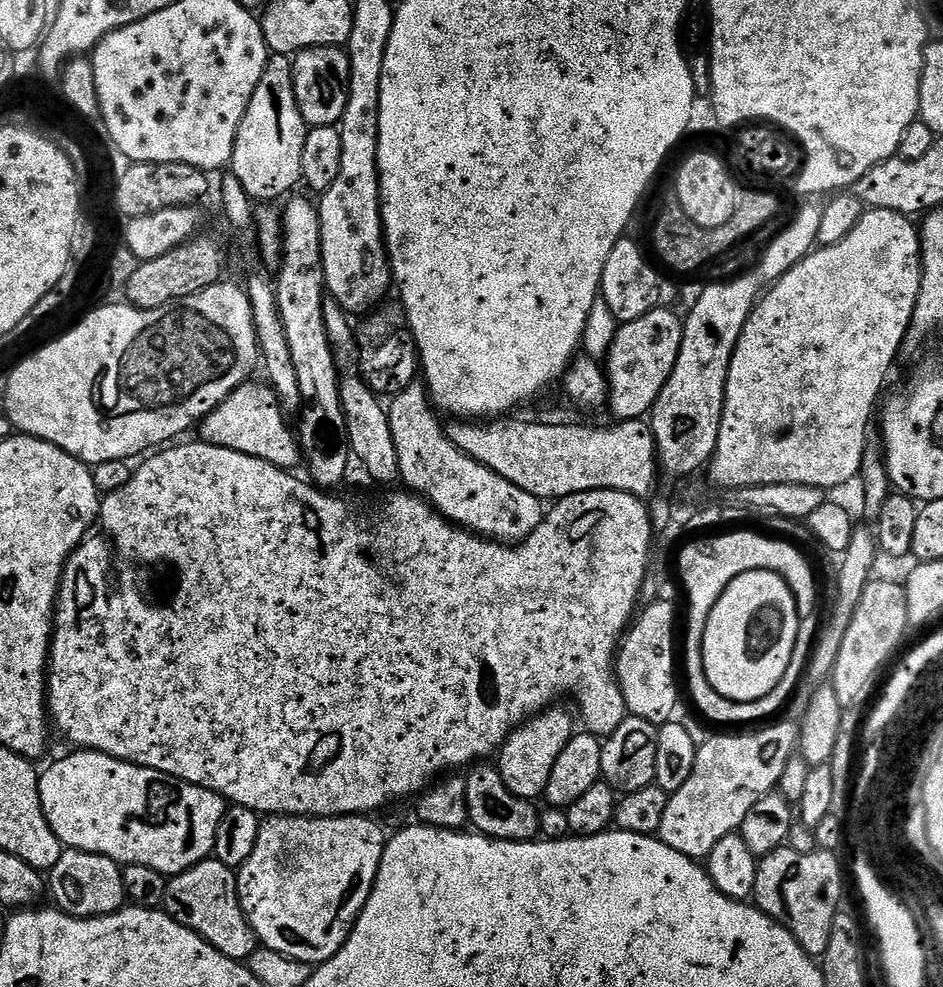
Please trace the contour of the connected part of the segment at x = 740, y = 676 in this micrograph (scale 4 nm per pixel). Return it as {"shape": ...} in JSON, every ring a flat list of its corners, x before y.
{"shape":[[754,570,734,578,706,622,704,669,710,686,737,704,765,699,789,675,800,631,796,599,777,572]]}

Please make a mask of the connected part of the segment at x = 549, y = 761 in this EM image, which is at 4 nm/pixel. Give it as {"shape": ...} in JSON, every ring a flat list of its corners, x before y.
{"shape":[[560,706,538,713,513,730,498,753,498,771,502,782,506,782,506,790,523,800,539,801,550,782,550,773,554,770,554,762,558,762,558,754,566,750,573,735,572,716,563,712]]}

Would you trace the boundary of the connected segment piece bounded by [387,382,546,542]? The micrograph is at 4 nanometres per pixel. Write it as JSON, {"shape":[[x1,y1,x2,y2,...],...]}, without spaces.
{"shape":[[427,383,406,386,390,402,388,421,398,450,400,478,413,493,423,496,452,523,490,540,519,542,538,530,546,515,545,505,534,494,526,494,526,490,514,486,514,482,506,482,506,478,454,446,445,425,440,425,441,417,430,399]]}

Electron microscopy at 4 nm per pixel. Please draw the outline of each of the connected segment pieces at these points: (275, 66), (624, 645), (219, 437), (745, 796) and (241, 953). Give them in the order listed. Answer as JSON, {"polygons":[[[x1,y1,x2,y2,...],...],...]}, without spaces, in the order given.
{"polygons":[[[273,55,254,90,242,126,238,126,230,165,230,172,242,182,242,189,252,202,276,202,272,200,287,197,293,191,291,188,303,181,302,154,306,150,308,129,292,88,292,60]],[[657,598,647,605,644,613,641,611,635,617,618,649,614,661,614,671,620,681,620,695,623,696,629,713,654,725,667,724,676,712,676,699,680,692,676,689,676,672,678,676,678,632,676,636,676,608,668,600]],[[249,382,238,386,229,396,214,409,205,420,201,420,198,425,199,439,205,444,217,444,226,450,238,450,238,454,250,454,254,458,262,458,274,466,285,470,295,469,296,463,301,463,302,449,297,437,288,429,286,413,280,407,280,400,267,383,255,384]],[[784,720,773,728,764,728,757,736,716,736,699,745,696,750,696,765,686,778,686,783,678,791,671,793,666,806,666,815,662,817,658,838,666,846,678,850,678,854,689,856,697,862,707,858,714,846,722,842,722,838,733,835,741,822,754,810,754,802,764,796,773,795,777,791,782,770,786,770,786,762,798,748,798,728,795,723]],[[207,858,184,873,171,877,163,911,191,932,197,932,207,944,231,960,247,962,258,947,254,930,240,905,236,872,226,867,221,860]]]}

